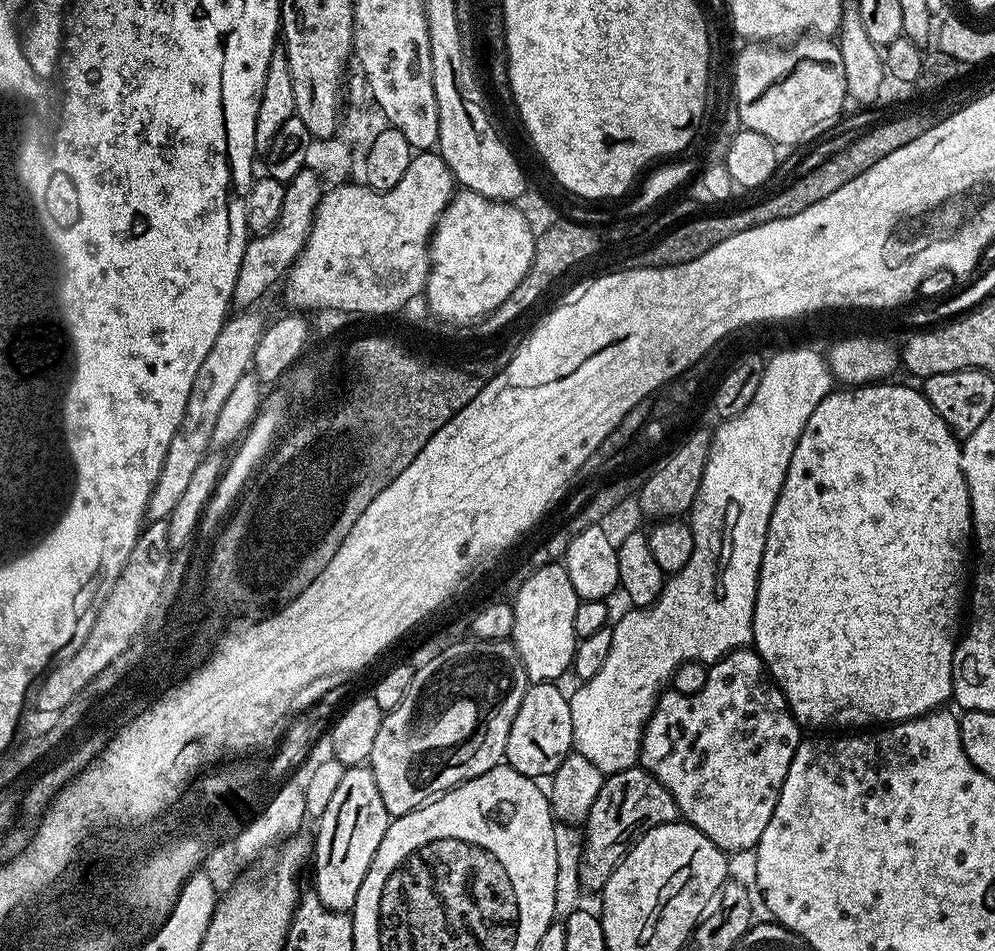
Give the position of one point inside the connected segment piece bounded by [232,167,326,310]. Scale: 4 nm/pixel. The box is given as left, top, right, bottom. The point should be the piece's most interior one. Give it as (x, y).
(268, 257)

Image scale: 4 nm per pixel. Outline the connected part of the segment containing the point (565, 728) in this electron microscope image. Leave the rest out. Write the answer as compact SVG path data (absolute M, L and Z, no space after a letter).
M555 683L532 684L522 698L522 706L518 706L518 714L514 714L514 726L510 726L510 738L506 738L504 760L518 774L526 774L533 778L551 778L562 766L565 756L573 751L572 719L568 696Z

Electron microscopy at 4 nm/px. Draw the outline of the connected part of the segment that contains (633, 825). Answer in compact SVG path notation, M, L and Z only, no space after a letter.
M639 766L627 768L621 772L605 775L602 790L590 806L588 819L582 825L584 831L584 853L580 856L580 865L576 876L588 892L599 893L618 862L654 826L677 823L680 811L666 786L658 782L645 768Z

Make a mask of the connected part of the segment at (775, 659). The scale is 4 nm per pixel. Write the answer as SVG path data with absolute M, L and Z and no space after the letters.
M881 382L881 383L878 383L878 384L862 384L862 385L859 385L859 386L844 386L844 387L841 387L841 388L840 388L840 389L839 389L839 390L840 390L840 391L841 391L841 392L839 392L839 390L833 390L833 391L831 391L831 392L829 392L829 393L828 393L828 396L827 396L827 397L826 397L826 398L822 398L822 402L818 402L818 406L814 406L814 414L810 414L810 418L809 418L809 419L808 419L808 421L807 421L807 422L806 422L806 426L805 426L805 427L804 427L804 429L803 429L803 430L802 430L802 434L801 434L801 435L800 435L800 437L799 437L799 438L798 438L798 446L794 446L794 458L790 458L790 470L786 470L786 478L785 478L785 479L784 479L784 481L783 481L783 482L782 482L782 490L781 490L781 491L780 491L780 493L779 493L779 494L778 494L778 502L774 502L774 514L770 514L770 526L769 526L769 527L768 527L768 533L767 533L767 534L766 534L766 550L762 550L762 566L761 566L761 567L760 567L760 573L759 573L759 574L758 574L758 594L757 594L757 595L756 595L756 601L755 601L755 602L754 602L754 626L753 626L753 627L752 627L752 644L753 644L753 645L754 645L754 651L756 651L756 652L757 652L757 653L758 653L758 654L759 654L759 656L760 656L760 657L761 657L761 658L762 658L762 662L763 662L763 663L764 663L764 666L765 666L765 668L767 668L767 670L768 670L768 675L769 675L769 676L771 676L771 677L772 677L772 679L773 679L773 680L775 680L775 682L776 682L776 685L777 685L777 686L779 686L779 688L780 688L780 692L781 692L781 694L783 694L783 695L784 695L784 697L785 697L785 698L786 698L786 702L787 702L787 703L788 703L788 708L789 708L789 709L790 709L790 711L791 711L791 712L792 712L792 716L793 716L793 717L794 717L794 719L795 719L795 720L796 720L796 723L797 723L797 724L799 724L799 725L801 725L801 726L803 726L803 727L804 727L804 728L805 728L805 729L808 729L808 728L820 728L820 729L816 729L816 730L828 730L828 729L824 729L824 728L836 728L836 729L832 729L832 730L864 730L864 729L867 729L867 728L868 728L868 727L869 727L869 726L887 726L887 725L889 725L889 724L898 724L898 723L900 723L900 721L901 721L901 720L913 720L913 719L914 719L914 718L918 718L918 717L919 717L919 716L924 716L924 715L925 715L925 714L927 714L927 712L934 712L934 711L937 711L937 709L939 709L939 708L940 708L940 707L941 707L941 706L944 706L944 705L947 705L947 704L944 704L944 703L946 703L946 702L947 702L947 703L949 703L949 701L951 701L951 700L952 700L952 655L953 655L953 654L954 654L954 650L955 650L955 649L956 649L956 641L957 641L957 639L958 639L958 633L959 633L959 632L960 632L960 631L961 631L961 628L960 628L960 607L962 607L962 606L963 606L963 604L964 604L964 607L965 607L965 604L966 604L966 588L965 588L965 592L964 592L964 579L966 579L966 578L967 578L967 576L968 576L968 579L969 579L969 576L970 576L970 560L969 560L969 564L968 564L968 552L969 552L969 556L970 556L970 545L971 545L971 544L972 544L972 543L973 543L973 540L974 540L974 537L973 537L973 535L972 535L972 511L971 511L971 510L970 510L970 498L969 498L969 497L968 497L968 487L967 487L967 486L966 486L966 480L965 480L965 478L964 478L964 475L963 475L963 474L962 474L962 462L961 462L961 461L960 461L960 449L961 449L961 447L962 447L962 444L961 444L961 441L960 441L960 440L959 440L959 439L958 439L958 437L956 437L956 435L954 435L954 434L953 434L953 433L952 433L952 431L950 431L950 429L949 429L949 428L948 428L948 427L947 427L947 426L946 426L946 422L942 422L942 418L941 418L941 417L940 417L940 415L939 415L939 414L938 414L938 410L934 410L934 406L930 406L930 402L929 402L929 401L928 401L928 400L927 400L927 398L926 398L926 397L925 397L925 396L924 396L924 393L923 393L923 391L921 391L921 389L920 389L920 388L919 388L919 387L916 387L916 388L911 388L911 386L910 386L910 385L908 385L908 384L892 384L892 383L893 383L893 382Z

